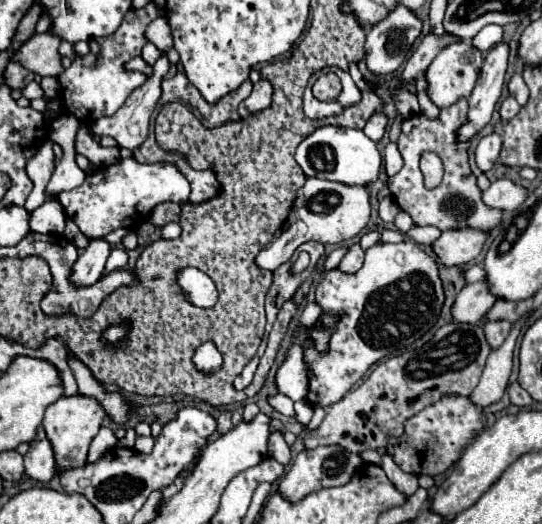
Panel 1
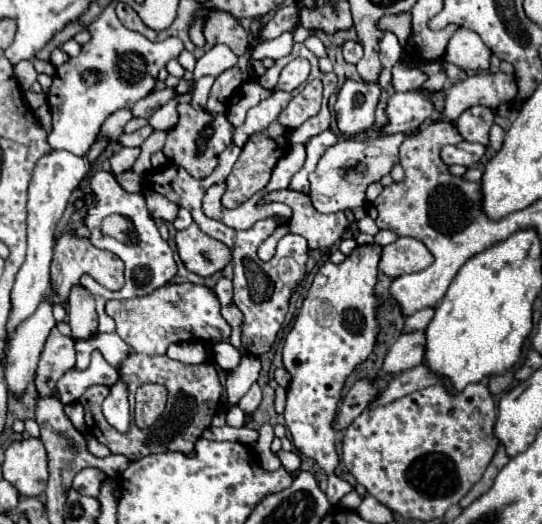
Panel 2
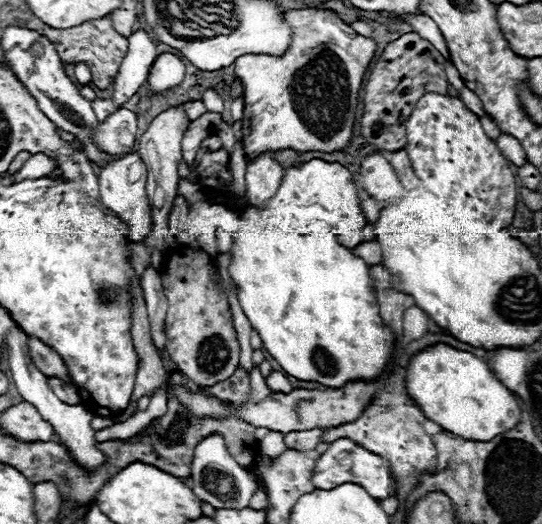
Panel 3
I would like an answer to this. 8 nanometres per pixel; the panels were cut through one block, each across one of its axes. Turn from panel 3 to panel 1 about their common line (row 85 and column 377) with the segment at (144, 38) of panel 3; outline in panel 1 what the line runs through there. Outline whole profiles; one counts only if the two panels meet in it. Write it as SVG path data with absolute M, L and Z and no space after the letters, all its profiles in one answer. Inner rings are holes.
M374 114L374 116L366 122L366 126L364 126L364 134L366 134L370 140L378 142L378 140L382 140L382 136L384 136L384 132L386 132L386 124L388 124L388 120L386 120L384 114Z

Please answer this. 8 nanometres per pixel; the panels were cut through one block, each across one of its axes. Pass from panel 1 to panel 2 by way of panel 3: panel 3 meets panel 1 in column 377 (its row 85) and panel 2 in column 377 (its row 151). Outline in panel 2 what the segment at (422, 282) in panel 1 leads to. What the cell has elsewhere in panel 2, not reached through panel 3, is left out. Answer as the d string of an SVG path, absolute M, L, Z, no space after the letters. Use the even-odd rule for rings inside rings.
M370 244L356 246L356 250L342 264L324 262L314 276L302 310L282 348L284 368L292 376L286 390L286 426L292 434L296 450L316 460L328 476L334 474L340 462L332 422L336 418L344 382L350 372L372 354L376 336L380 332L380 302L374 292L378 282L380 256L382 246Z

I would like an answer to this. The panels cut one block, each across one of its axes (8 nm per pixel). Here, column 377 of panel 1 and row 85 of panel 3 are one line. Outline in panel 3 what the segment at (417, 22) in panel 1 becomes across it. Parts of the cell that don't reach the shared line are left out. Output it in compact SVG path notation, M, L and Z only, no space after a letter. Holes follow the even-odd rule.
M8 26L6 32L4 32L4 36L2 36L2 50L4 50L4 56L6 56L6 60L8 60L6 66L16 74L16 78L24 84L24 88L36 98L38 108L40 108L60 130L66 130L66 132L74 134L74 136L84 144L84 154L86 154L92 162L96 162L96 164L102 168L102 166L106 166L108 162L112 162L112 160L116 160L116 158L122 156L122 154L112 156L112 154L100 150L100 148L94 144L94 140L92 140L92 130L90 130L90 128L96 128L100 122L98 122L98 118L94 116L90 102L80 96L78 88L76 88L76 86L72 84L72 80L66 76L64 64L60 62L56 50L54 50L54 46L52 46L52 42L50 42L48 38L40 36L40 34L34 32L34 30L26 30L26 28L18 28L18 26ZM36 42L42 42L42 48L44 48L42 56L36 56L36 54L32 52L32 44L36 44Z

